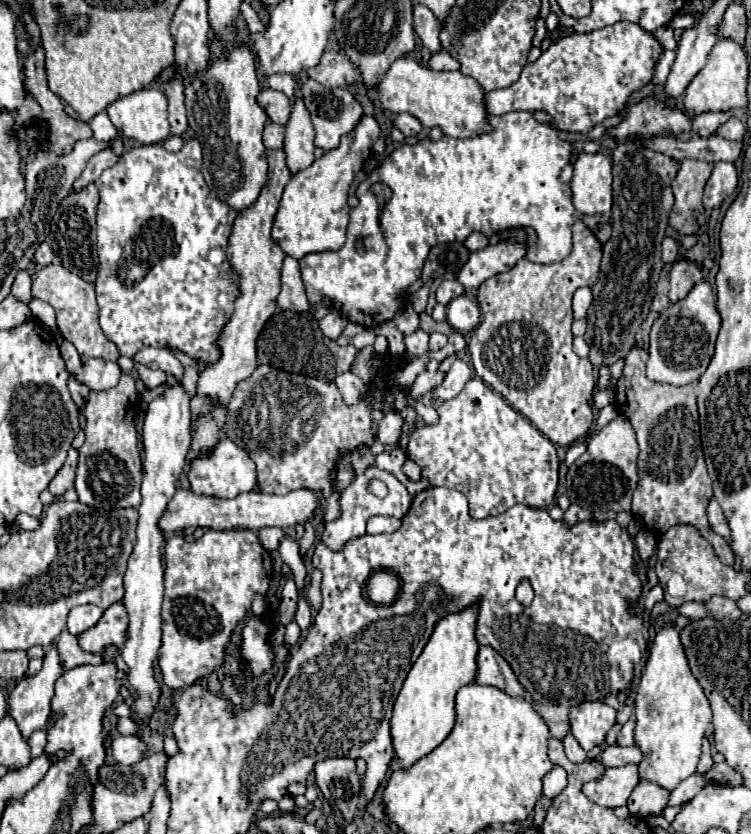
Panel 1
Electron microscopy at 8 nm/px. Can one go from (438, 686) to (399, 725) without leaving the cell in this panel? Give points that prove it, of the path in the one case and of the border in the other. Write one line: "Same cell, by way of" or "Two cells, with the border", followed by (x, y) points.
Same cell, by way of (414, 703)

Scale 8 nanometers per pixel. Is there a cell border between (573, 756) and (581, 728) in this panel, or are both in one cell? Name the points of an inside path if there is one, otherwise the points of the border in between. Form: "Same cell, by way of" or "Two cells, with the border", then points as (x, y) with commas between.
Two cells, with the border (569, 733), (572, 733), (572, 736), (578, 741), (578, 744), (580, 744), (580, 746), (587, 753)

